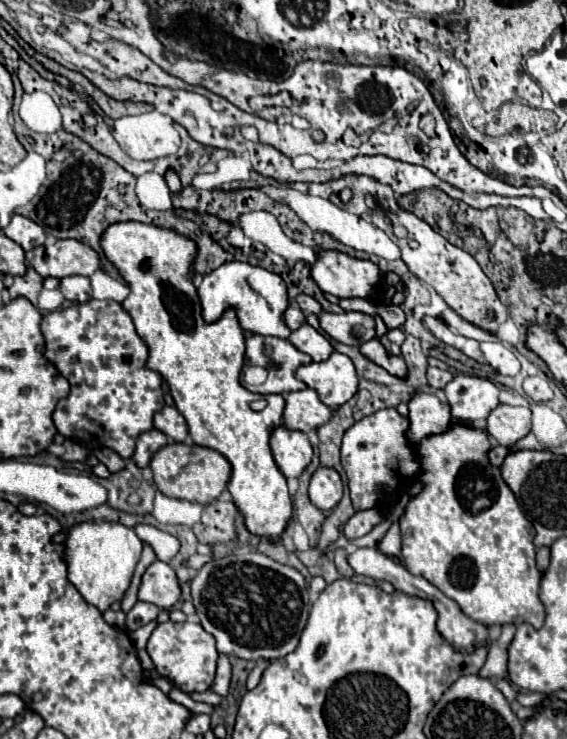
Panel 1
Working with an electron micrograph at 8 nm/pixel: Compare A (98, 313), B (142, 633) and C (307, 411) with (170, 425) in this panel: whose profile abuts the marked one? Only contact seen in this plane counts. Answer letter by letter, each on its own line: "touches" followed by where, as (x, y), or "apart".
A: touches (155, 413)
B: apart
C: apart

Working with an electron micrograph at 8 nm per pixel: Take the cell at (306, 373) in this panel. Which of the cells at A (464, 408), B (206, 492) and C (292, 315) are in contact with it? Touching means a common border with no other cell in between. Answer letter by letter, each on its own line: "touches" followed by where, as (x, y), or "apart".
A: apart
B: apart
C: apart

